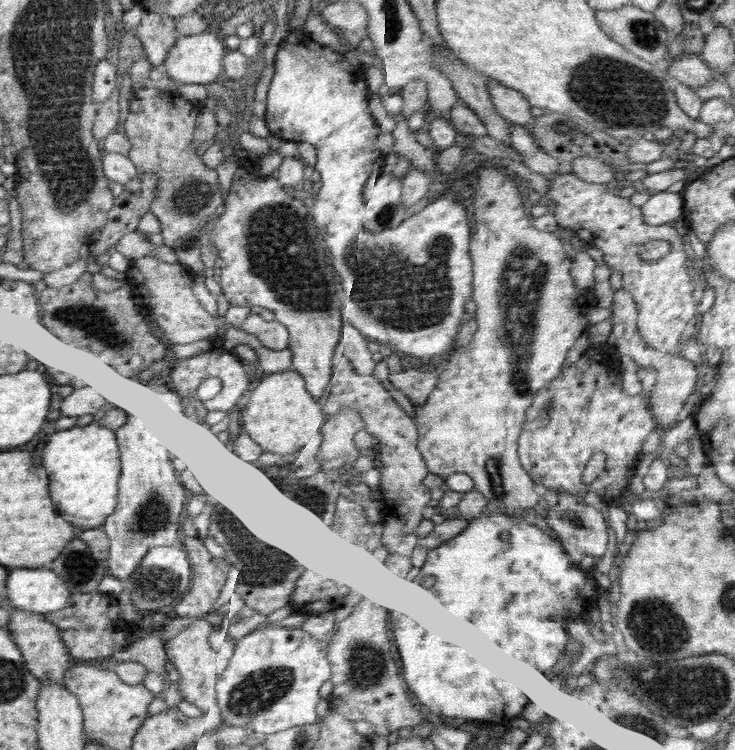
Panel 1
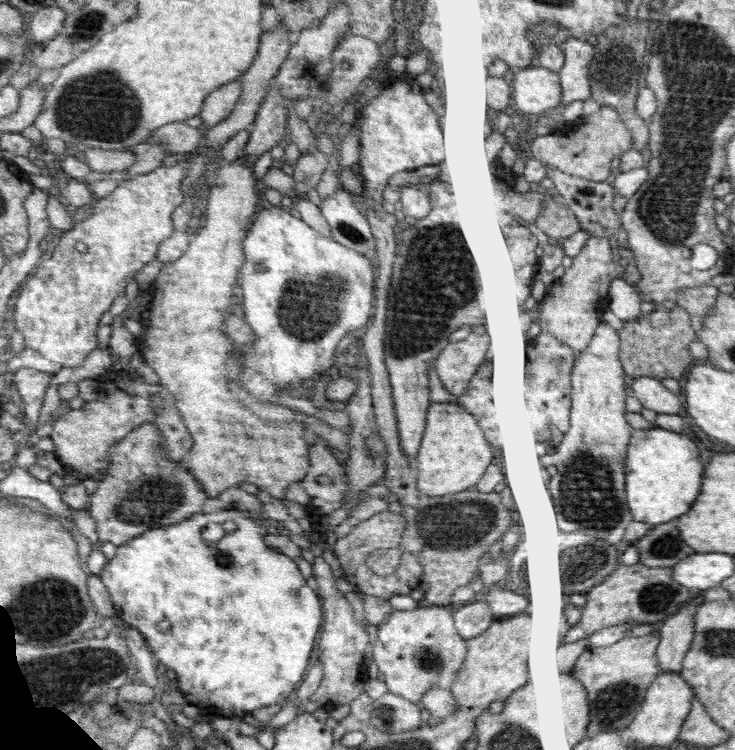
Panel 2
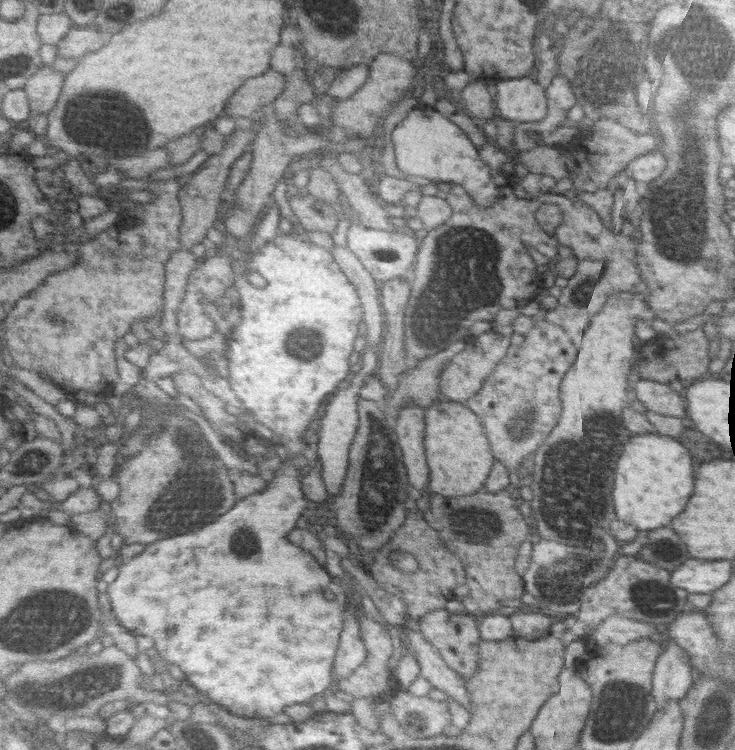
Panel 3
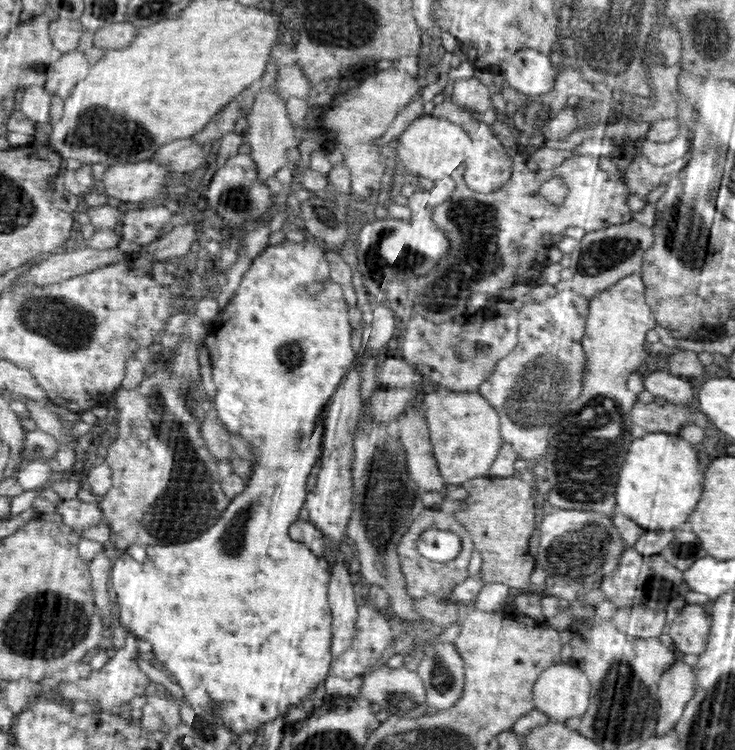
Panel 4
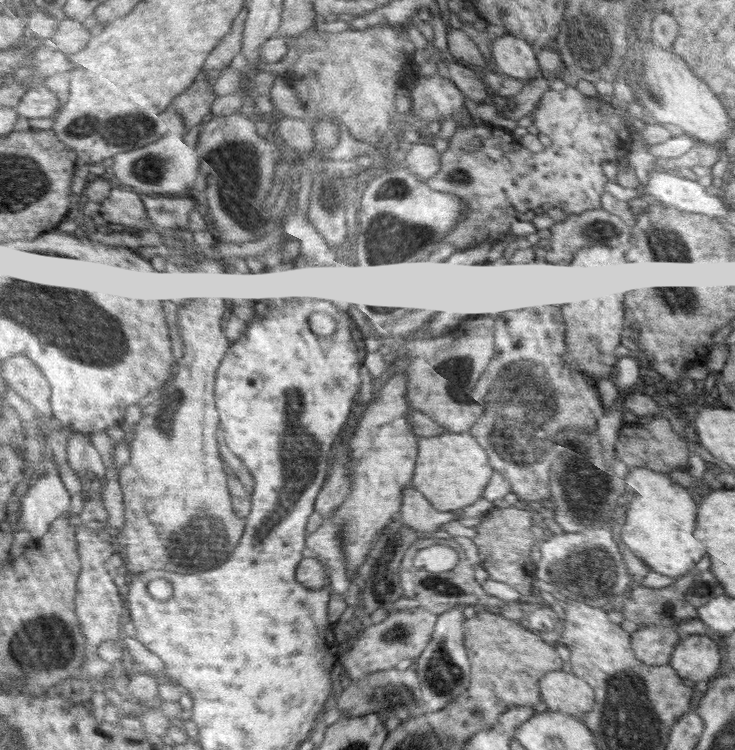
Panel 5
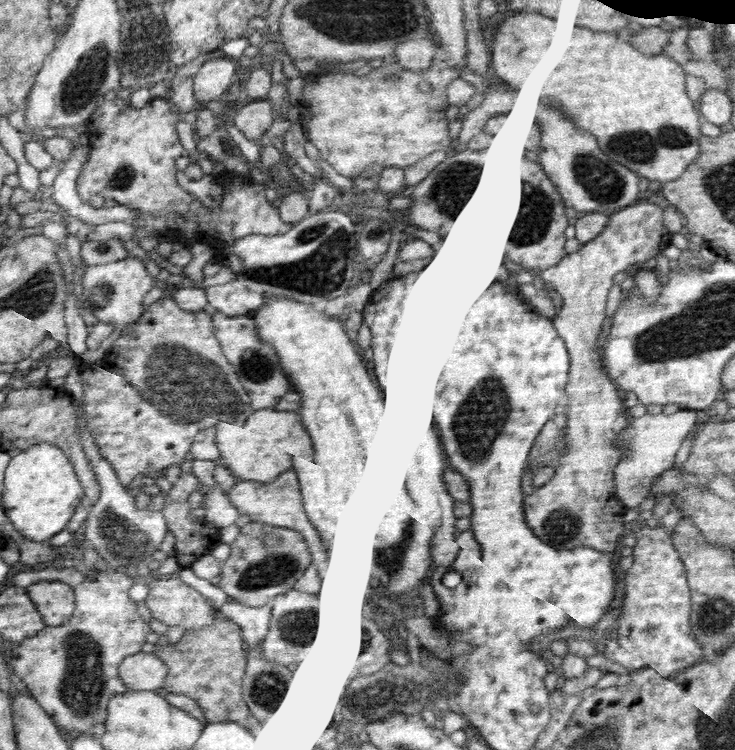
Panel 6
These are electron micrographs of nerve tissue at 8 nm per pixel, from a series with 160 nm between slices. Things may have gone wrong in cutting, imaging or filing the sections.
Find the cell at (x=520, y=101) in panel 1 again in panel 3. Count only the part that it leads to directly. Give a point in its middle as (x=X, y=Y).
(x=256, y=92)

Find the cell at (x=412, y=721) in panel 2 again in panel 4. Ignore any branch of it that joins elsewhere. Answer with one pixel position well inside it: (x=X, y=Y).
(x=399, y=691)

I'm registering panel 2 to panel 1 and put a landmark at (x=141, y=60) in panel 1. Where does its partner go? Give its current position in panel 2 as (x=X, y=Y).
(x=603, y=93)

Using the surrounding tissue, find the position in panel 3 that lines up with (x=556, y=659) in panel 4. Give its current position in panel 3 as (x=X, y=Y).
(x=554, y=685)

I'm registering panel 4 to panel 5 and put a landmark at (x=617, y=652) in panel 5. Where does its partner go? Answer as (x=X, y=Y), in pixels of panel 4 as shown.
(x=609, y=627)

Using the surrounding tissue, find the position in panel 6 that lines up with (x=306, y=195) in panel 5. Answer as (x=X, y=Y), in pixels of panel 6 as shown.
(x=407, y=211)

